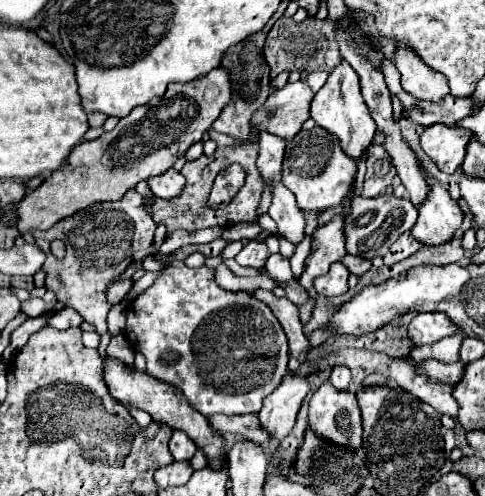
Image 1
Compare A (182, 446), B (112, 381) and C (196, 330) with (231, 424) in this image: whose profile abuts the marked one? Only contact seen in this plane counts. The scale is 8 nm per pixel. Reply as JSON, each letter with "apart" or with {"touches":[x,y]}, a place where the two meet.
{"A":"apart","B":{"touches":[210,425]},"C":{"touches":[231,414]}}

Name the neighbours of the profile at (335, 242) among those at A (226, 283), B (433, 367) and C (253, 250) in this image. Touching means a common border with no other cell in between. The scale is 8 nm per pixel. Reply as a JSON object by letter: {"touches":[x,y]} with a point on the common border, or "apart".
{"A":"apart","B":"apart","C":"apart"}

